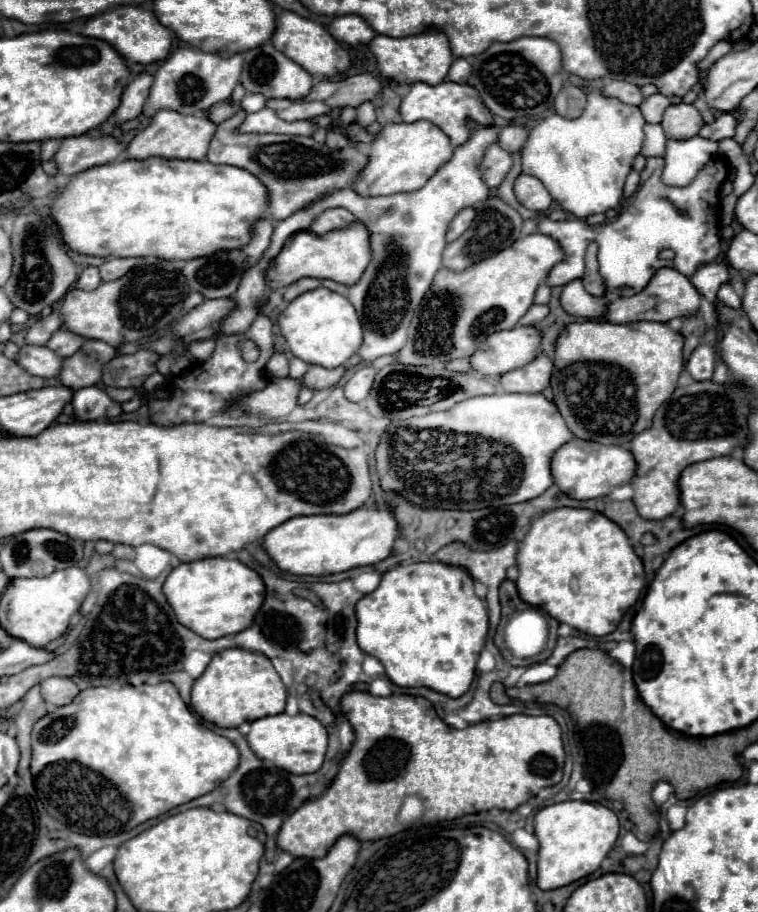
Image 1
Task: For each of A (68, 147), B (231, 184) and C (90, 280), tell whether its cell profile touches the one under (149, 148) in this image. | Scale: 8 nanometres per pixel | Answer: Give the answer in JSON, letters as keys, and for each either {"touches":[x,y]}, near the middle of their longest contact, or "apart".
{"A":{"touches":[127,143]},"B":{"touches":[162,157]},"C":"apart"}

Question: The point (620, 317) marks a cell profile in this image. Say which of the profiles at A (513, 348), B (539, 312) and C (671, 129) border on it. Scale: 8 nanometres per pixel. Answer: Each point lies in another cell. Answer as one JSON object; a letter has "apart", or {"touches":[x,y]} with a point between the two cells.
{"A":"apart","B":"apart","C":"apart"}

